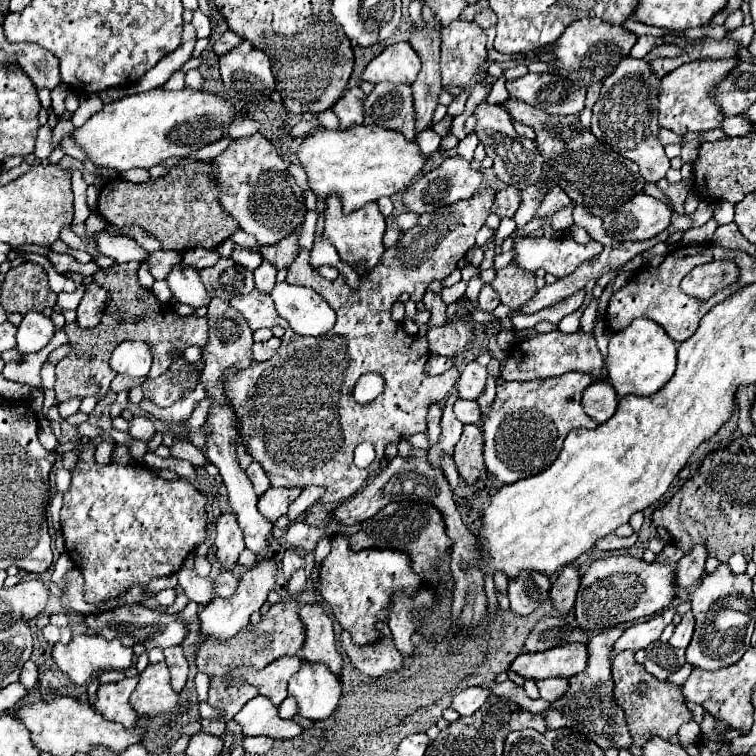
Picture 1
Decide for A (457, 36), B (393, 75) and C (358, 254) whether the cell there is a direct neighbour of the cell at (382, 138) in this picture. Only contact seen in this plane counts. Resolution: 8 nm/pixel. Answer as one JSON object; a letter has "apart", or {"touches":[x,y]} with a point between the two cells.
{"A":"apart","B":"apart","C":{"touches":[342,208]}}

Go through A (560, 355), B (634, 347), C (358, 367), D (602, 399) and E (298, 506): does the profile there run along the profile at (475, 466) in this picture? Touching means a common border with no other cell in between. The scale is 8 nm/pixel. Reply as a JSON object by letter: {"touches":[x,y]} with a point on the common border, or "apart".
{"A":"apart","B":"apart","C":"apart","D":"apart","E":"apart"}

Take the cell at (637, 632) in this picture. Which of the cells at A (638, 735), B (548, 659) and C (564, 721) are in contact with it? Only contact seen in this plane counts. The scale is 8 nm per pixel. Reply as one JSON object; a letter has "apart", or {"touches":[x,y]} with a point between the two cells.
{"A":{"touches":[626,649]},"B":"apart","C":{"touches":[616,641]}}

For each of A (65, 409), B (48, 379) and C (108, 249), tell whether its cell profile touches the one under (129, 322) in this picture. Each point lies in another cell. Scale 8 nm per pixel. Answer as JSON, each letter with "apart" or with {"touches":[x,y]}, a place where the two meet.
{"A":{"touches":[70,399]},"B":{"touches":[55,376]},"C":{"touches":[128,261]}}

